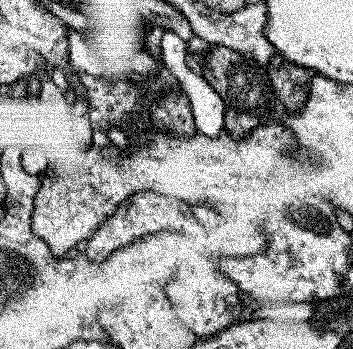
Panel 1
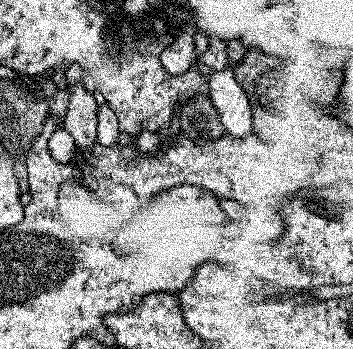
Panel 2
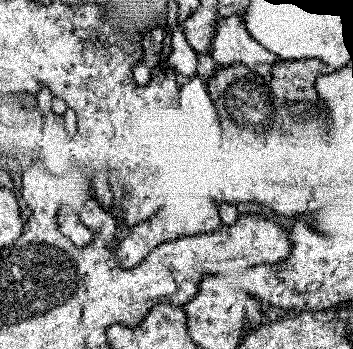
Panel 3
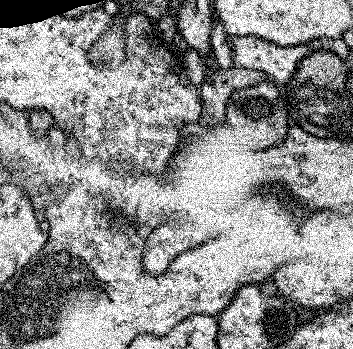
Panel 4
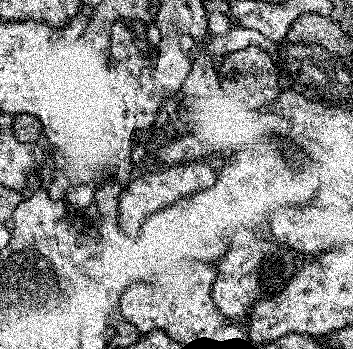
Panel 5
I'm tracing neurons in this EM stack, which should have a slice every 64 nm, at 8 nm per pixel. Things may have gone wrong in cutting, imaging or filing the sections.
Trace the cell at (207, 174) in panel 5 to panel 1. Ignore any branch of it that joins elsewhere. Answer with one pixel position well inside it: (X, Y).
(144, 213)

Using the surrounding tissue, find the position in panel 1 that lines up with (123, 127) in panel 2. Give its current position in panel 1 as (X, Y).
(98, 135)

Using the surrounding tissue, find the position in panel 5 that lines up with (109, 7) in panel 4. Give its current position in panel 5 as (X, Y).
(90, 11)

